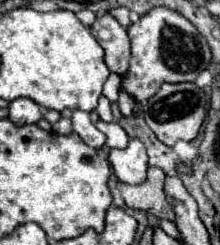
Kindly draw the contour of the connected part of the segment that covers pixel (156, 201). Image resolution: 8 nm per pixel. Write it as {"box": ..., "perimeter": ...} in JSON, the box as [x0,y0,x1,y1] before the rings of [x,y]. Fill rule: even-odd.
{"box":[115,168,175,220],"perimeter":[[[149,168],[147,180],[143,184],[131,186],[131,184],[117,182],[115,188],[125,206],[147,210],[153,216],[157,216],[159,220],[175,218],[173,206],[169,206],[169,202],[165,202],[165,172],[161,168]]]}

